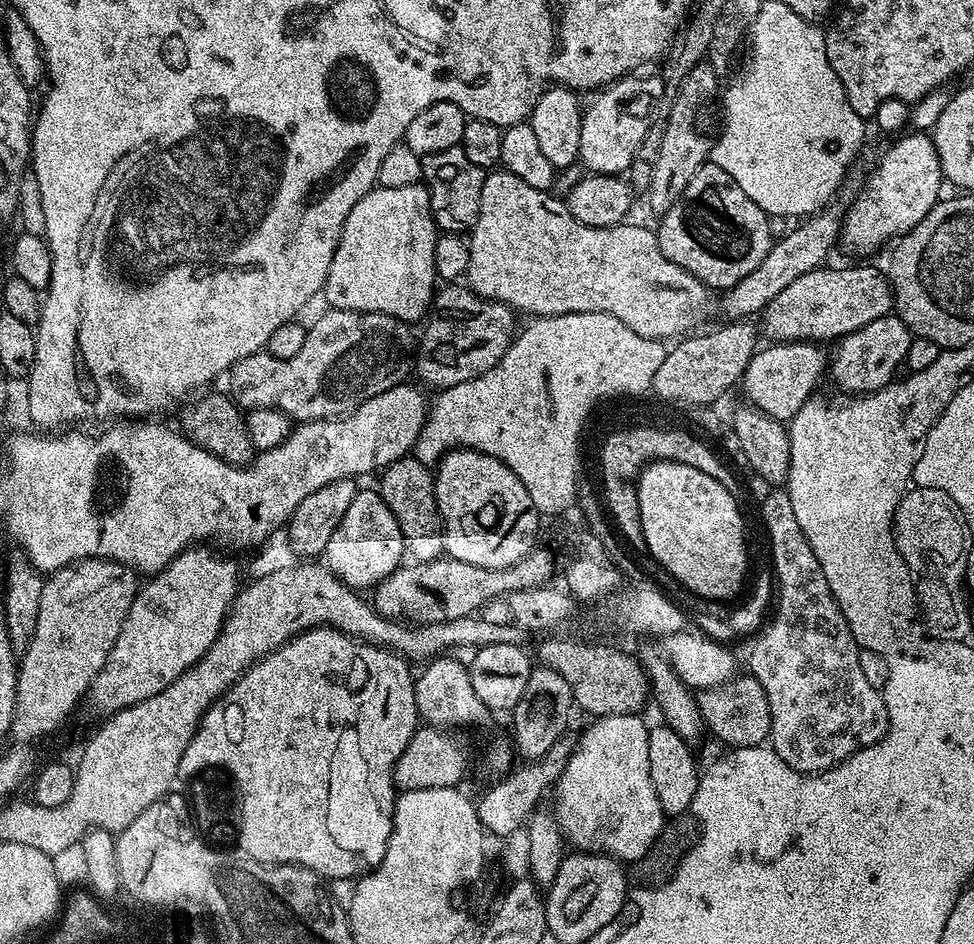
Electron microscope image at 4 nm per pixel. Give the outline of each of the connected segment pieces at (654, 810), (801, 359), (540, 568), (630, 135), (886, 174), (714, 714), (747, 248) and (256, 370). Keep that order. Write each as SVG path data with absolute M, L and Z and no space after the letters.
M640 714L602 716L591 721L592 725L581 734L580 740L578 736L572 757L558 781L560 797L554 807L556 822L573 849L602 852L606 856L615 856L621 862L631 862L642 858L663 830L666 817L650 778L649 725L644 724L642 717Z
M793 340L772 342L769 348L761 347L750 358L744 371L742 389L748 395L747 403L753 408L761 408L781 422L791 422L808 400L813 399L816 383L826 372L826 352L816 342Z
M543 546L533 548L518 563L505 568L470 566L470 562L451 558L422 560L405 563L391 572L376 585L370 600L376 611L390 620L411 622L416 626L437 624L479 613L485 604L504 598L508 591L547 585L551 576L552 556Z
M621 75L603 90L597 91L592 105L583 109L579 163L585 164L589 173L601 176L627 173L638 146L642 146L642 138L646 138L646 130L652 121L655 103L663 92L664 82L659 75L628 75L632 76Z
M912 135L916 136L899 137L901 140L881 158L880 165L869 174L868 181L843 213L840 240L860 258L867 257L867 252L878 251L888 239L909 232L941 199L940 163L931 135Z
M737 674L731 680L718 686L699 689L696 701L704 719L705 729L713 732L729 749L754 748L763 745L770 737L770 702L766 702L766 690L762 690L762 682L758 682L750 674Z
M711 162L702 165L698 174L690 178L690 186L682 190L682 198L678 198L674 206L670 206L666 215L659 217L658 223L660 228L658 227L656 237L662 254L666 254L670 262L682 266L682 270L694 274L694 278L698 278L712 290L727 290L742 282L742 278L746 278L746 274L750 274L750 270L754 270L754 266L758 266L762 258L766 258L774 243L773 221L768 213L758 206L758 202L747 196L738 182L734 182L734 178L726 174L726 170Z
M328 308L321 314L320 320L310 324L306 342L302 342L302 350L298 350L294 358L279 360L262 351L239 360L226 376L226 381L232 387L230 395L241 409L277 408L285 412L292 422L339 418L364 400L374 398L409 379L418 347L418 336L415 331L412 333L412 328L409 321L395 320L386 314Z

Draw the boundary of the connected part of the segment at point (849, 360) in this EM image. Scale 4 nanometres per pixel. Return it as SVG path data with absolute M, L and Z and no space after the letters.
M889 314L878 318L878 322L870 322L870 326L862 326L862 330L854 330L835 341L833 352L830 352L830 376L844 394L867 394L877 392L887 384L891 384L906 358L906 350L910 350L913 334L900 321L900 317Z

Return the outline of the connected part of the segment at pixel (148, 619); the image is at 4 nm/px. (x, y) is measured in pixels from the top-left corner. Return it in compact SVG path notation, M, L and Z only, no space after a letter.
M193 546L180 552L168 565L160 572L155 573L151 578L139 585L134 602L130 606L130 610L126 614L126 618L122 622L122 630L118 630L118 638L114 642L114 646L110 650L110 654L106 658L106 662L102 666L102 670L98 670L98 674L92 679L92 685L89 686L86 693L86 705L92 712L101 712L101 717L107 718L114 712L120 712L123 708L134 706L138 702L142 702L146 698L154 698L154 694L158 694L162 690L166 690L166 686L170 686L177 680L182 673L190 666L194 665L204 656L206 650L210 650L212 643L218 638L218 634L224 628L224 622L228 618L228 610L236 600L236 594L242 587L242 579L240 580L240 568L228 556L219 556L216 552L211 552L208 546Z

